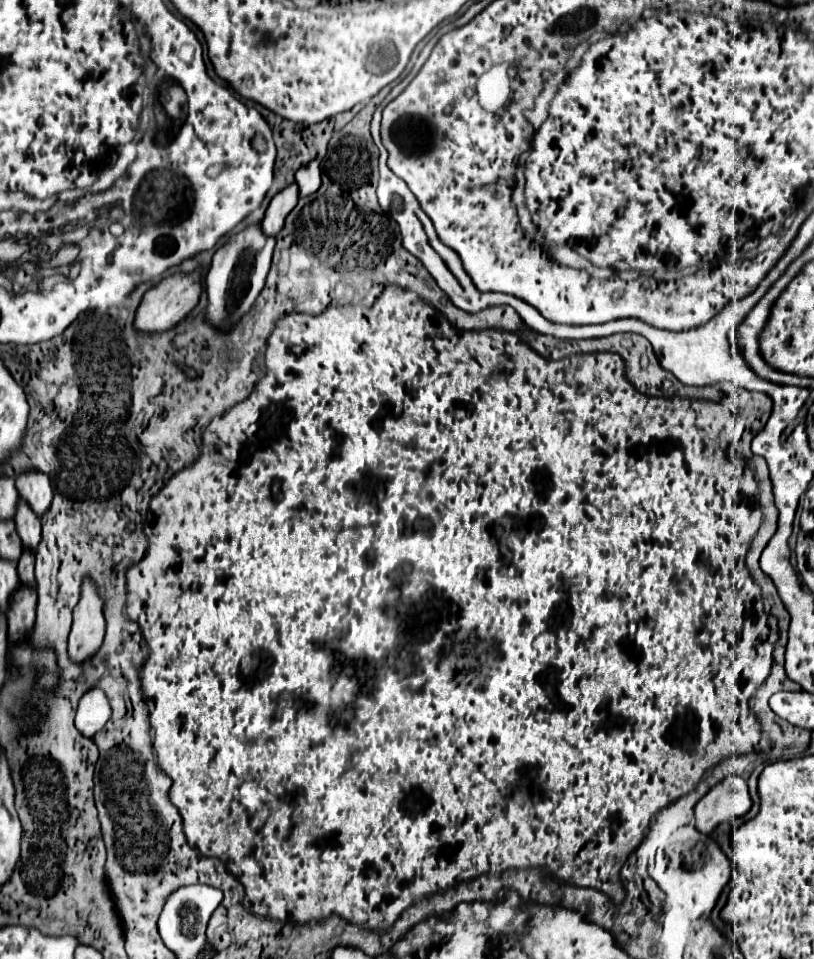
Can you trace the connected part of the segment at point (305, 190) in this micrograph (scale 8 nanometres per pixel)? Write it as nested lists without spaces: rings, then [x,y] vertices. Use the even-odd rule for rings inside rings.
[[[314,159],[310,161],[310,165],[300,167],[300,171],[296,173],[296,183],[300,187],[300,197],[312,195],[314,191],[318,191],[320,187],[320,161]]]

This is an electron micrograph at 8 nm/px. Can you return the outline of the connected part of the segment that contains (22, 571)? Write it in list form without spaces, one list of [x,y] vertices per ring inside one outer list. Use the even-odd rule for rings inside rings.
[[[28,549],[22,551],[22,557],[18,561],[18,575],[22,583],[34,585],[34,553],[28,553]]]

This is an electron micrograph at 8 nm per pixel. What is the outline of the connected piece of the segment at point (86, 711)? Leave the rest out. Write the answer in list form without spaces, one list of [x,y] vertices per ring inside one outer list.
[[[90,689],[78,703],[76,729],[84,737],[92,737],[96,731],[104,729],[110,715],[112,715],[112,709],[106,695],[100,689]]]

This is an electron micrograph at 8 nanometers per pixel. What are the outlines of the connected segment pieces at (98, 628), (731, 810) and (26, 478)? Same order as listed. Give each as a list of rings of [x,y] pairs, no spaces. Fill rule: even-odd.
[[[84,581],[80,603],[74,609],[74,623],[68,639],[70,661],[84,663],[96,655],[104,641],[104,601],[92,581]]]
[[[728,775],[714,785],[696,805],[696,829],[710,833],[724,819],[736,819],[748,813],[752,797],[740,775]]]
[[[36,469],[20,473],[16,477],[16,489],[18,495],[30,503],[38,517],[48,511],[48,505],[52,501],[52,487],[46,473],[36,473]]]

